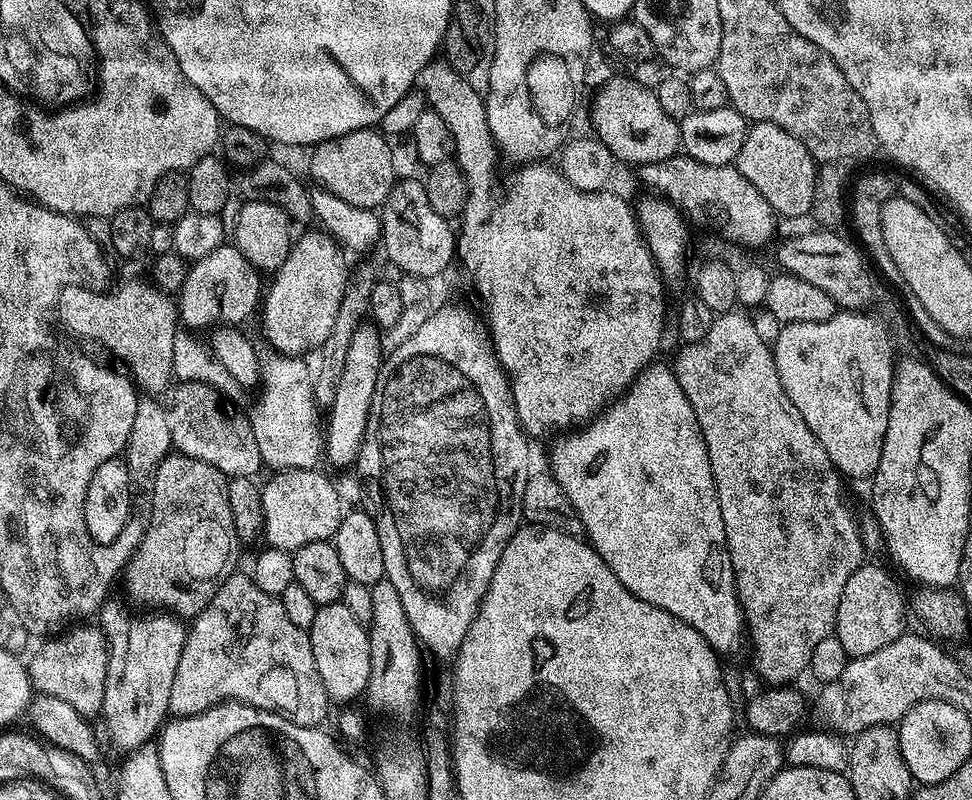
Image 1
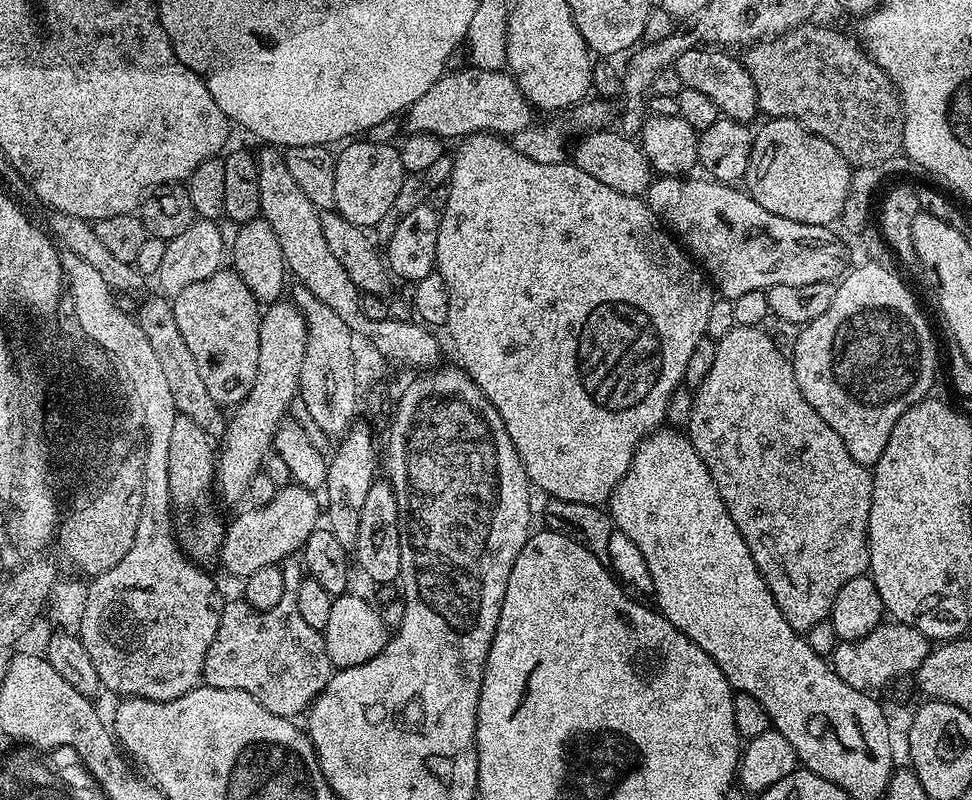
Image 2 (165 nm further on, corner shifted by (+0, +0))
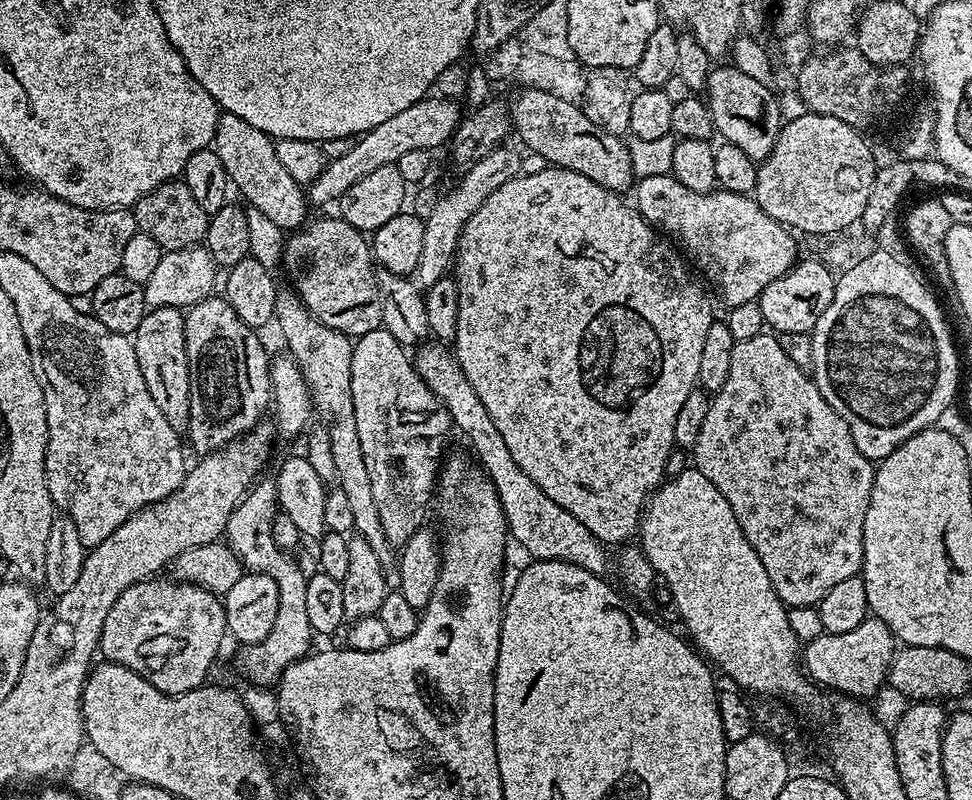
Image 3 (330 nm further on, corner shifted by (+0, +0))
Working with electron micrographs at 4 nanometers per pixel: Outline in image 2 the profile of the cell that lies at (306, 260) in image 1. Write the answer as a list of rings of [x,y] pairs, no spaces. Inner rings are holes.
[[[281,298],[263,309],[258,334],[258,374],[250,394],[235,409],[236,417],[227,421],[222,445],[216,456],[218,496],[236,504],[248,492],[252,479],[261,475],[265,457],[273,451],[275,432],[289,415],[288,407],[297,399],[302,374],[302,354],[306,354],[306,322],[300,309]]]

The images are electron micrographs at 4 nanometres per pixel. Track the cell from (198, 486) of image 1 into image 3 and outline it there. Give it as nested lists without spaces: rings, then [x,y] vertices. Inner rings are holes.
[[[154,308],[145,311],[138,330],[134,333],[136,357],[146,378],[146,390],[158,405],[158,410],[166,414],[166,422],[177,430],[187,429],[190,418],[190,366],[186,354],[188,329],[186,316],[179,308]]]

